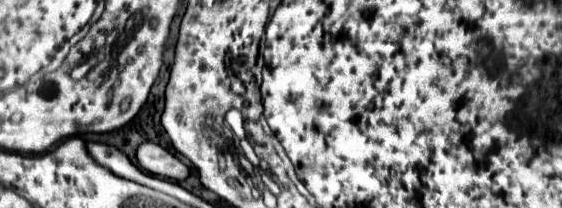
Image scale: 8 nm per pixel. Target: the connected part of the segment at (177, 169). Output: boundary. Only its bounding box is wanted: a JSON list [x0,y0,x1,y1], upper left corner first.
[135,141,189,181]

